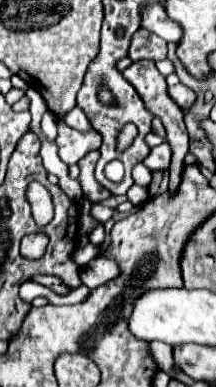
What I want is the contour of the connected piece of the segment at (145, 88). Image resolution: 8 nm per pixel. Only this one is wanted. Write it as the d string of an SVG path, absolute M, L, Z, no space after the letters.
M139 60L139 62L133 62L125 72L123 72L125 80L129 84L133 84L133 88L137 90L137 94L143 98L147 110L161 118L165 130L167 130L167 142L171 144L171 150L173 150L173 160L171 160L171 168L169 168L169 176L171 176L171 182L169 182L169 192L175 194L179 184L181 184L181 174L183 174L183 168L185 168L185 156L189 152L189 134L185 130L185 124L183 124L183 110L179 106L175 106L175 102L171 102L171 96L167 94L167 82L165 82L165 76L155 68L155 62L151 60Z

